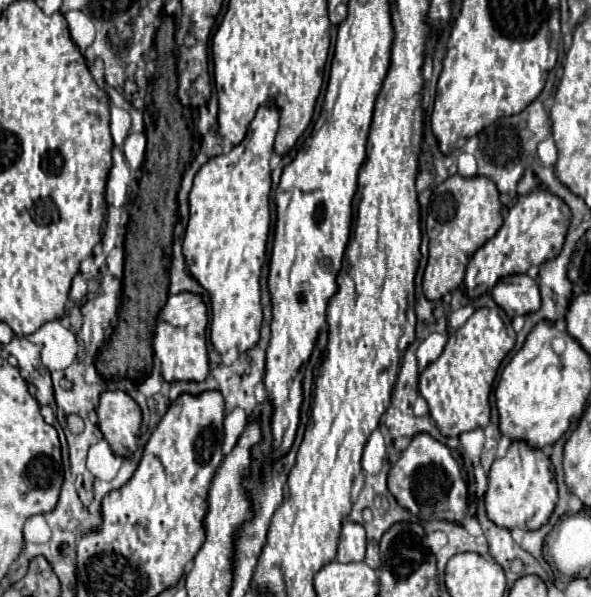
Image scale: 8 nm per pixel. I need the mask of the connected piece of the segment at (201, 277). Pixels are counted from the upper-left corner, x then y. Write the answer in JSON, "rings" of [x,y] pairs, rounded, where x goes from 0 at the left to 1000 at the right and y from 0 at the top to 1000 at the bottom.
{"rings":[[[440,179],[426,199],[416,229],[382,260],[359,263],[332,293],[321,320],[321,370],[311,394],[311,430],[318,457],[359,494],[359,544],[355,568],[372,595],[386,585],[430,581],[440,561],[443,511],[440,511],[440,457],[450,437],[450,404],[457,387],[457,263],[464,256],[464,229],[470,219],[470,179]]]}

